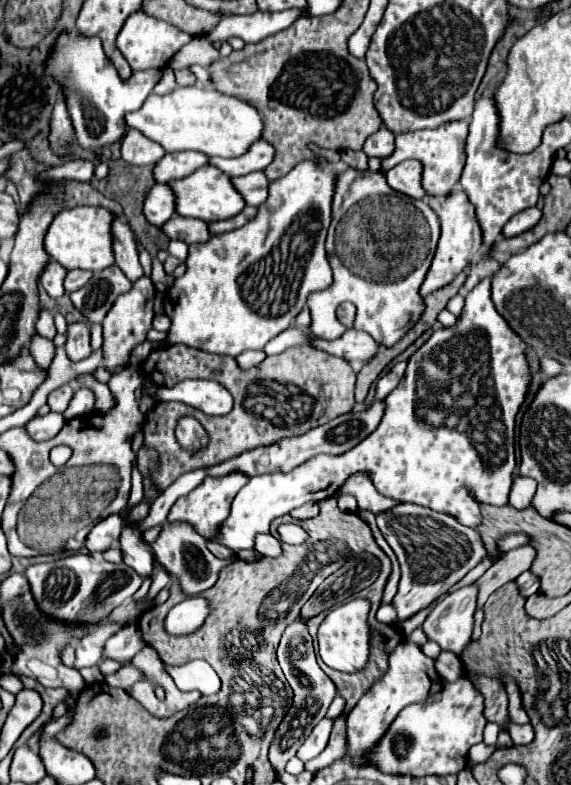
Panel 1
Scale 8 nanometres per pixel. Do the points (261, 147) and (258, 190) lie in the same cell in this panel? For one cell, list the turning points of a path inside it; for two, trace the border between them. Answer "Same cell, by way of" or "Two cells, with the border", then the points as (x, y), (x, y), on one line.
Two cells, with the border (232, 180), (235, 177), (247, 176), (252, 172), (264, 171)

